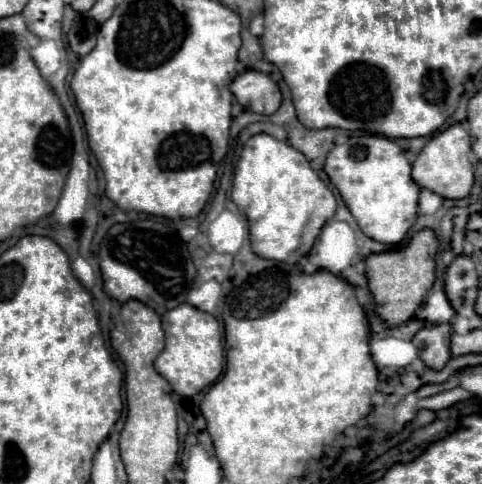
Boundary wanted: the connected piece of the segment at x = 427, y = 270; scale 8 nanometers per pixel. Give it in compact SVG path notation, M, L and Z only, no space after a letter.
M433 230L417 232L409 246L401 250L371 254L365 260L365 272L369 290L375 298L375 314L389 326L401 326L403 322L415 316L415 310L421 306L427 290L435 280L435 256L439 250L439 240Z

